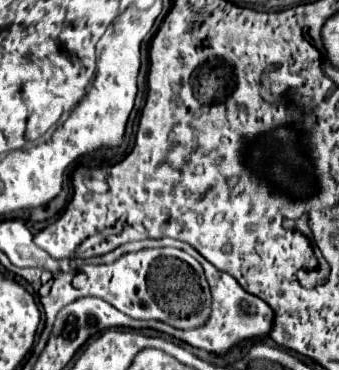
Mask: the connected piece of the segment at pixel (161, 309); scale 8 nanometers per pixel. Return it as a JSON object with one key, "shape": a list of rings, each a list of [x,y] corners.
{"shape":[[[151,248],[151,250],[139,250],[135,254],[125,254],[121,256],[117,262],[109,264],[109,266],[95,266],[93,268],[93,278],[89,274],[89,282],[83,288],[73,288],[71,286],[71,278],[61,278],[55,276],[53,280],[55,284],[51,286],[49,296],[41,298],[43,306],[45,306],[45,314],[47,314],[47,326],[51,324],[51,320],[55,318],[55,314],[69,302],[83,298],[83,296],[97,296],[103,298],[105,302],[109,302],[111,306],[115,306],[119,312],[137,318],[137,320],[161,320],[173,328],[179,330],[189,330],[189,328],[199,328],[201,324],[205,324],[205,318],[209,318],[211,312],[211,292],[209,292],[209,284],[205,280],[203,268],[201,264],[189,256],[187,252],[179,250],[179,248]]]}

